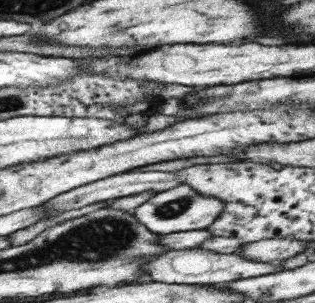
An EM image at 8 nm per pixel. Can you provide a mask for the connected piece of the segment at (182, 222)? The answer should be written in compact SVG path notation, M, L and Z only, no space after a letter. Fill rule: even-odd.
M183 184L175 188L155 193L149 200L131 210L135 221L141 223L149 232L168 235L172 232L201 230L213 224L223 212L224 204L212 196L201 196Z

